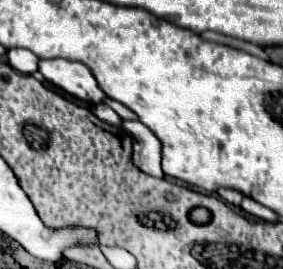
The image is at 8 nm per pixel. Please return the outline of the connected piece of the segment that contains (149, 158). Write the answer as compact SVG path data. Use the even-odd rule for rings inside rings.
M123 121L121 127L133 137L133 161L137 169L151 177L163 177L161 171L161 143L139 121Z

